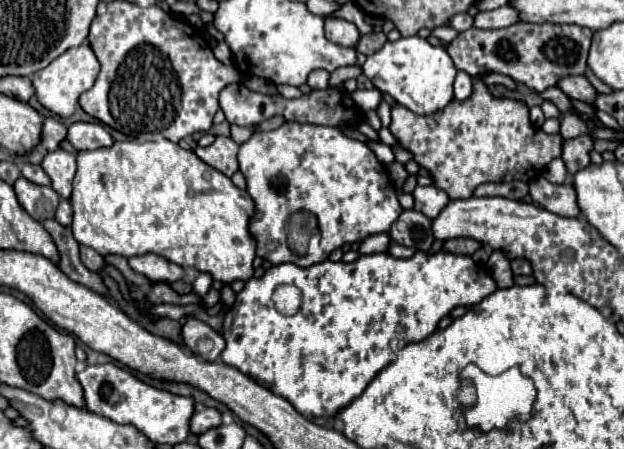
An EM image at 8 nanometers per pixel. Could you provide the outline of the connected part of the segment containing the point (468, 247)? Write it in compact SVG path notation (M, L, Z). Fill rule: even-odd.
M458 237L458 239L448 239L444 243L446 253L456 253L456 255L472 255L476 249L480 249L480 241L468 239L468 237Z

